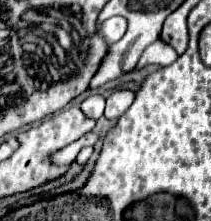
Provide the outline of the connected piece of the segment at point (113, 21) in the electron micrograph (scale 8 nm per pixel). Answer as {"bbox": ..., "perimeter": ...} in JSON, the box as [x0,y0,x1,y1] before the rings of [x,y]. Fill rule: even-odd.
{"bbox":[99,17,127,45],"perimeter":[[[109,17],[107,21],[101,23],[99,33],[103,35],[105,43],[111,45],[111,43],[119,41],[125,35],[125,29],[127,29],[127,21],[123,17]]]}

